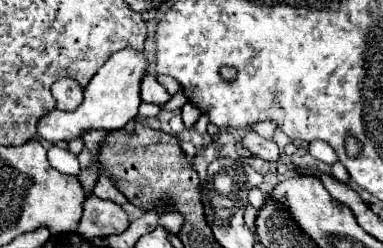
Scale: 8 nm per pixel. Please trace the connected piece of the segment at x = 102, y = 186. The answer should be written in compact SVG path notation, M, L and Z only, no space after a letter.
M100 175L100 179L98 179L98 183L94 185L94 191L92 191L96 197L100 197L100 199L110 199L110 201L114 201L114 203L118 203L118 205L124 205L124 203L128 203L128 199L126 199L126 195L122 193L122 191L118 191L118 187L106 177L106 175Z

